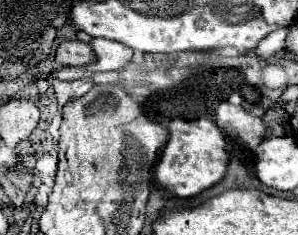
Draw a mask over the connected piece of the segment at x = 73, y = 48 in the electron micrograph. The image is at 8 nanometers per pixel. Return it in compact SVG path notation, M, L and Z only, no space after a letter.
M69 40L69 42L63 42L59 48L57 48L57 54L55 54L55 62L59 66L89 66L97 60L93 48L89 44L83 44L79 40Z

